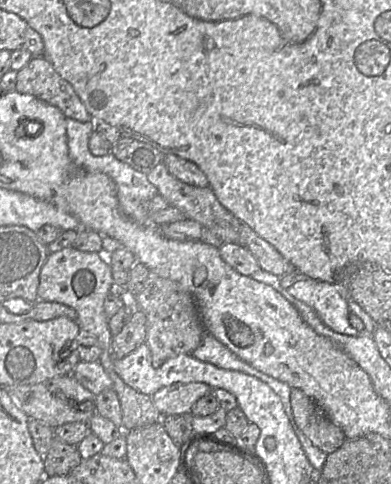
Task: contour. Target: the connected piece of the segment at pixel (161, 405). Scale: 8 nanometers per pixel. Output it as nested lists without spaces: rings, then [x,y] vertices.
[[[204,383],[173,384],[157,391],[151,399],[163,416],[191,414],[194,404],[212,391]]]

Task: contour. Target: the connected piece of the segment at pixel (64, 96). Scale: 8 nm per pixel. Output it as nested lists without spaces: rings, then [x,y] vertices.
[[[37,56],[17,71],[15,91],[33,95],[60,109],[67,117],[79,122],[92,121],[73,86],[63,79],[51,63]]]

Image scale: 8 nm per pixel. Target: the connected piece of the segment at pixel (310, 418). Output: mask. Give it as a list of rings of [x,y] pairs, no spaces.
[[[291,388],[290,405],[296,426],[311,443],[327,455],[336,451],[346,437],[318,406],[303,391]]]

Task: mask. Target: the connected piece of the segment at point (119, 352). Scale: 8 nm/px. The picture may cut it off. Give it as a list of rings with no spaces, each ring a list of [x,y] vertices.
[[[136,310],[121,331],[112,336],[111,356],[121,359],[146,341],[146,316]]]

